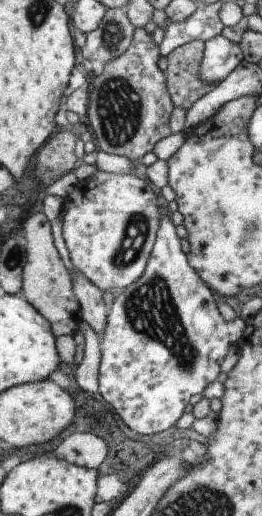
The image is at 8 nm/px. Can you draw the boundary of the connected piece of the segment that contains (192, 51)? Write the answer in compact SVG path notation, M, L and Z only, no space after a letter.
M191 40L165 52L167 68L164 77L167 93L173 106L187 111L197 99L218 85L218 83L203 83L199 79L203 42Z

